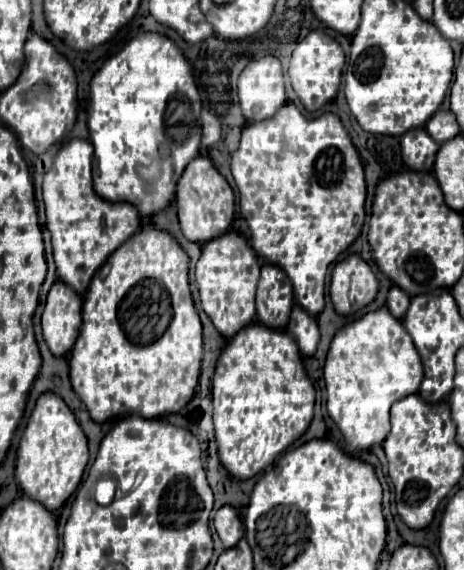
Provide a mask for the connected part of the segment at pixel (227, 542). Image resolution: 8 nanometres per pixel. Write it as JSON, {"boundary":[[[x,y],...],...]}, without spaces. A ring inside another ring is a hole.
{"boundary":[[[224,505],[214,515],[214,527],[226,549],[234,547],[244,537],[244,525],[234,507]]]}

